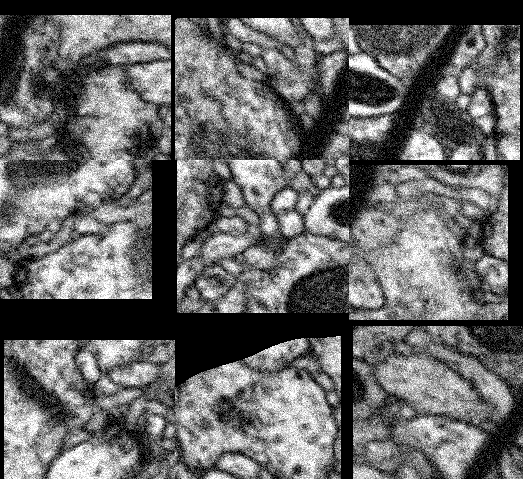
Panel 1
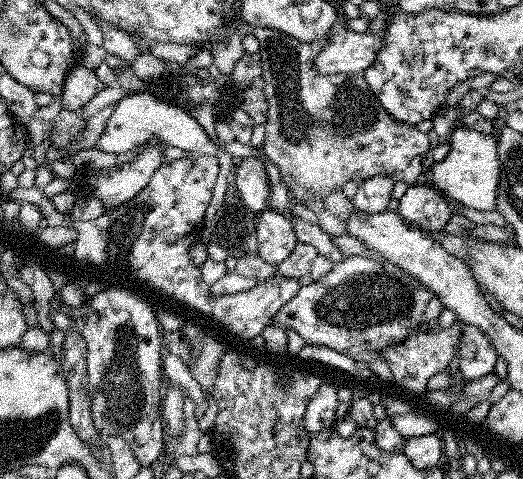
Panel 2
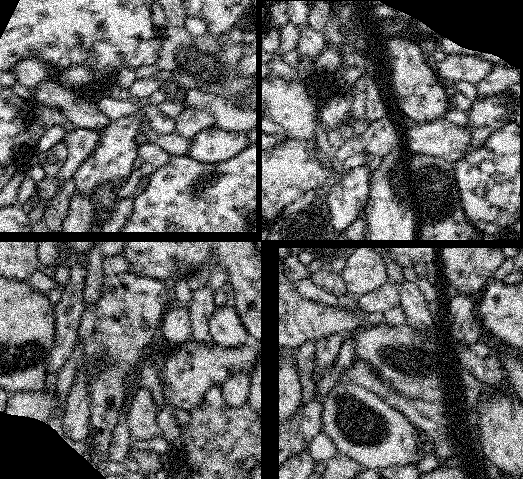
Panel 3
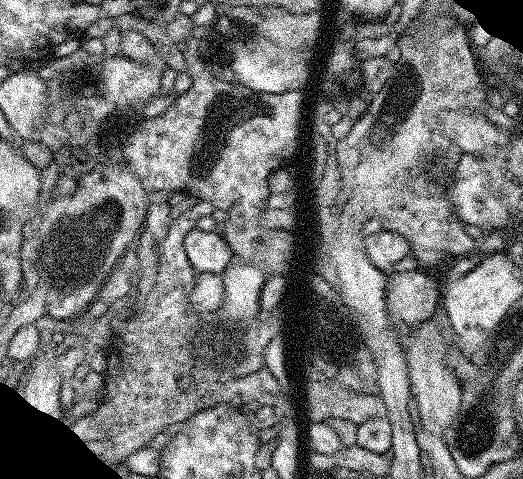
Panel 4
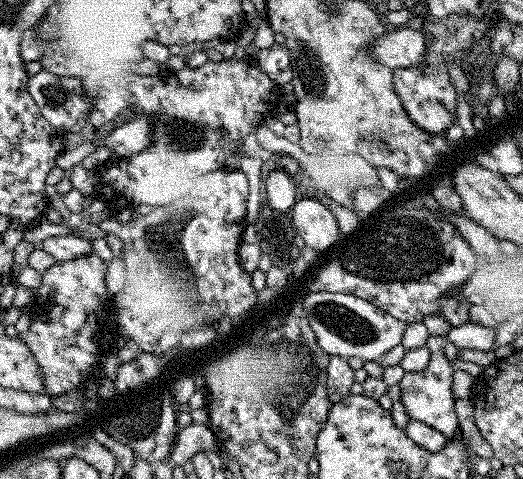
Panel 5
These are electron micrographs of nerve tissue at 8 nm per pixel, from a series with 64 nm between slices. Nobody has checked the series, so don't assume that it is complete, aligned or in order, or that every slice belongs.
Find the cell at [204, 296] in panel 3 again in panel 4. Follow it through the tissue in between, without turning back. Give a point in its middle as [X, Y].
[171, 361]

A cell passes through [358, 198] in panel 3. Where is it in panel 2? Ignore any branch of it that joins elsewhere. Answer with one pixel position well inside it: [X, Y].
[251, 182]

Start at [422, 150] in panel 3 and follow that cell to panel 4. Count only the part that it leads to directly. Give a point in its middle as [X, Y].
[471, 133]

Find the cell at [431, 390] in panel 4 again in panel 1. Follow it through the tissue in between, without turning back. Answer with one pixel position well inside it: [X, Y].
[431, 387]

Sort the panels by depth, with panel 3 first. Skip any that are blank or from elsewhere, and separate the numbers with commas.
3, 2, 4, 5, 1

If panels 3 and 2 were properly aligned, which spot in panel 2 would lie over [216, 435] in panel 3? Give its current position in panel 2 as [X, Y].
[249, 411]

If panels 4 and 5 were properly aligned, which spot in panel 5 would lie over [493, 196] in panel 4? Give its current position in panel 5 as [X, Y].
[443, 87]

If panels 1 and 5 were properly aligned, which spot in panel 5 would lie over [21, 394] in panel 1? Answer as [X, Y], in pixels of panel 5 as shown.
[191, 267]

